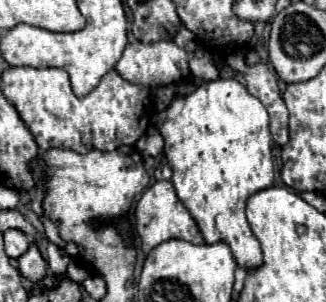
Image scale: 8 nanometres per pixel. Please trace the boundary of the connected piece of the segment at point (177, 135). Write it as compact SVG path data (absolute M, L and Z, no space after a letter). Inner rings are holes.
M216 79L206 81L188 95L176 95L172 103L154 117L154 125L164 137L164 155L174 171L172 183L178 193L178 199L186 205L190 215L196 219L204 241L218 243L224 241L230 245L238 265L248 269L262 263L262 251L258 239L254 237L246 215L246 199L250 193L266 189L274 181L274 163L272 163L272 137L270 137L270 115L264 105L248 93L248 89L236 79Z

